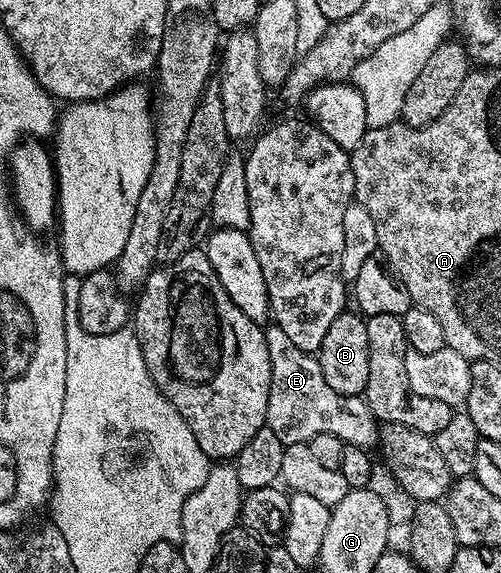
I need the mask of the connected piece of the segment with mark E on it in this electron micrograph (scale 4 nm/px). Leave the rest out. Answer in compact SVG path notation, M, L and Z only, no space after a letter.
M271 324L266 329L266 342L268 343L268 359L272 363L272 383L268 391L266 427L272 430L282 445L307 444L317 433L336 435L346 444L358 445L367 451L373 450L374 444L376 446L379 444L380 422L374 416L374 412L366 406L361 396L349 397L332 391L332 387L328 387L328 382L324 380L324 371L320 371L320 363L315 354L300 351L300 347L296 347L296 343L292 343L292 339L288 339L288 335L284 335L284 331L275 324Z

